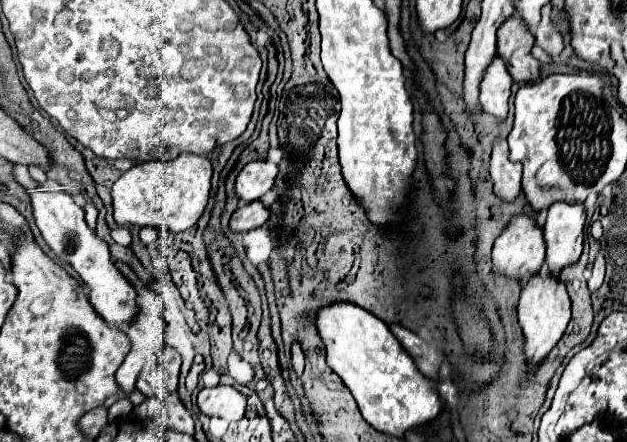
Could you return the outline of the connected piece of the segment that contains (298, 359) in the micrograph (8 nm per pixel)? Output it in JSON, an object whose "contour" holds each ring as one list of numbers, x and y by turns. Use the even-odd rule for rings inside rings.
{"contour":[[296,343,292,345,292,367,298,377,304,373,304,353,302,353,300,345,296,345]]}

